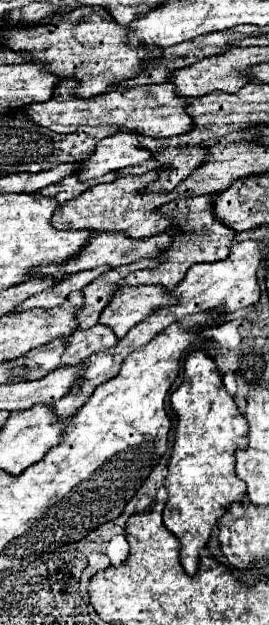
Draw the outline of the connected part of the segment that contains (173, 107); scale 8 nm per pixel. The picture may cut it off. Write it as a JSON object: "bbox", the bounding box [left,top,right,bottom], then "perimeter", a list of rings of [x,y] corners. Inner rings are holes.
{"bbox":[25,82,193,138],"perimeter":[[[165,82],[165,84],[133,86],[133,88],[119,86],[117,90],[99,94],[97,98],[79,98],[75,94],[55,94],[45,104],[27,106],[25,112],[35,124],[47,126],[49,130],[61,132],[61,134],[75,132],[79,126],[115,124],[121,130],[137,130],[151,138],[169,138],[169,136],[179,136],[193,130],[191,116],[185,112],[189,102],[191,102],[189,98],[177,94],[173,82]]]}

